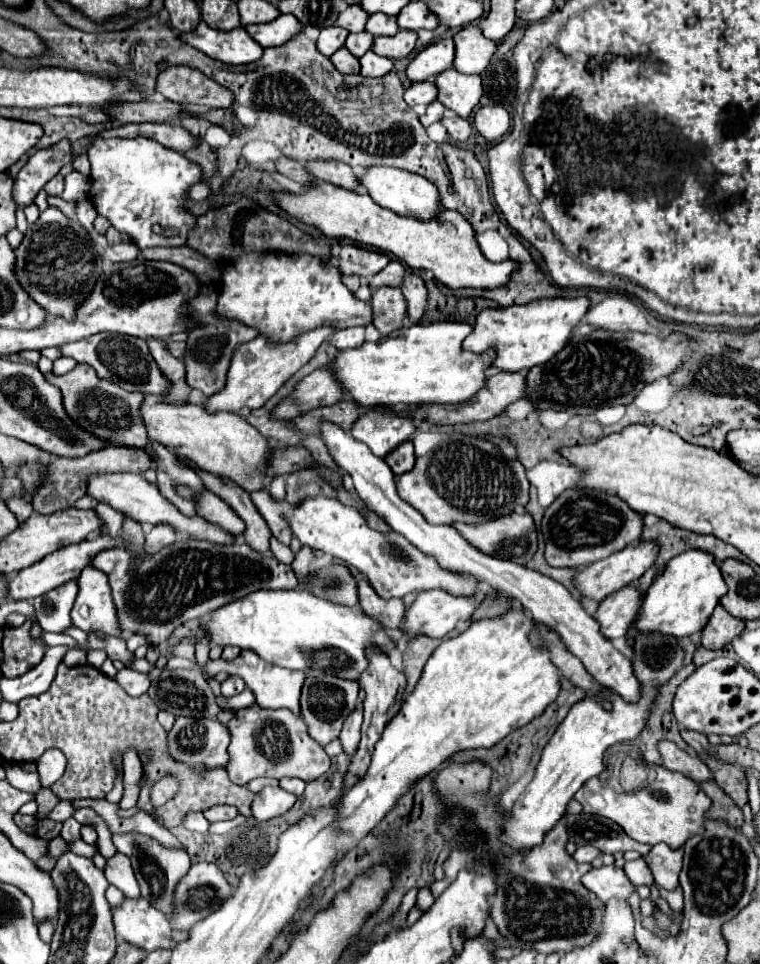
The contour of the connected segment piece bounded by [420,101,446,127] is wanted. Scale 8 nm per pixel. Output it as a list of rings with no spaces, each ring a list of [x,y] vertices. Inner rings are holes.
[[[430,103],[428,105],[428,109],[426,109],[426,113],[420,117],[420,123],[424,125],[424,127],[428,127],[428,125],[432,125],[432,123],[436,123],[436,121],[440,121],[442,119],[442,115],[444,115],[444,111],[446,111],[446,107],[442,105],[442,103]]]

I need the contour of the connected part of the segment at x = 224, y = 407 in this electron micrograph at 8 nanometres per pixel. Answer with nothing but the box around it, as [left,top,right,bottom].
[202,327,334,413]

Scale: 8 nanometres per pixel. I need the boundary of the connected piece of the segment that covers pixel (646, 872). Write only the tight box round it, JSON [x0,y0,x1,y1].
[624,857,654,887]

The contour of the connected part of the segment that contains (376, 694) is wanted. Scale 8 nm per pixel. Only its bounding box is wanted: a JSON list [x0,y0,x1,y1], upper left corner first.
[344,647,406,791]

